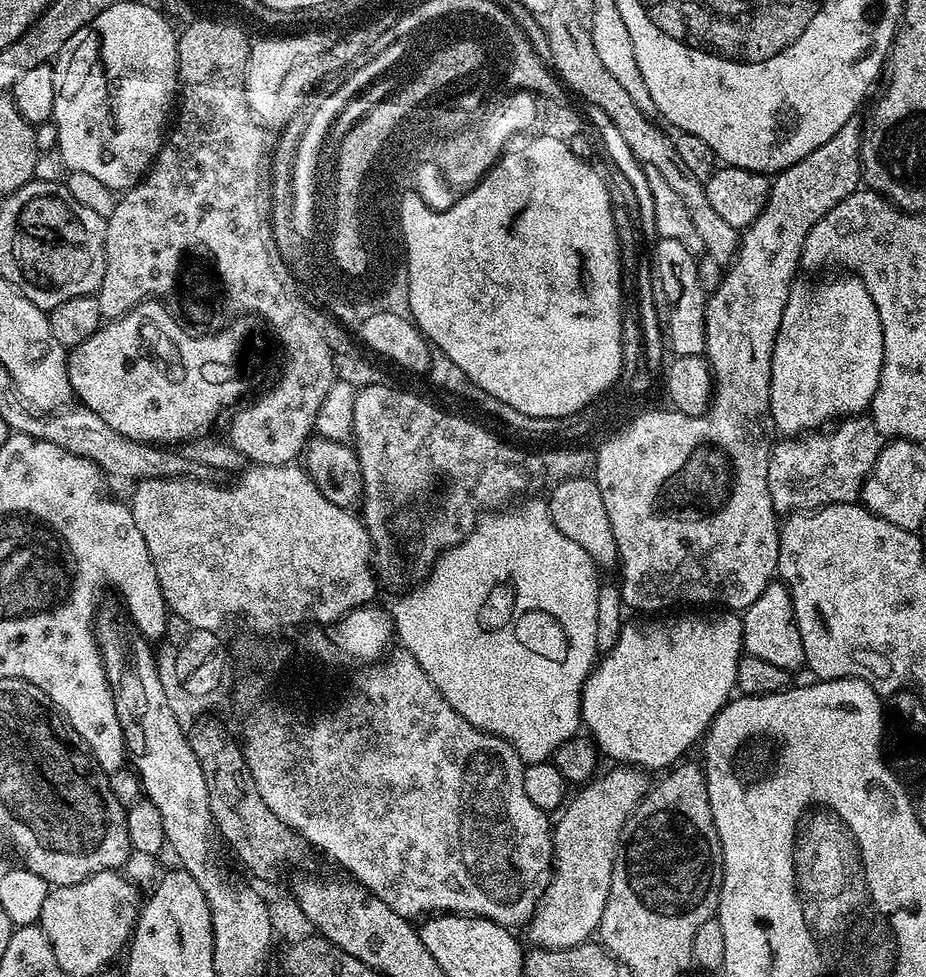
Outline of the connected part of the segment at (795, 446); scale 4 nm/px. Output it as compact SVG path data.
M857 414L851 418L844 418L835 426L829 427L827 430L820 430L815 433L814 438L780 438L772 445L772 453L770 454L770 474L768 481L770 482L770 502L776 507L777 513L791 514L794 512L810 512L818 508L825 508L831 504L854 504L861 499L864 484L868 481L868 476L872 472L872 467L876 465L876 456L880 453L882 447L882 437L880 432L874 426L871 415Z

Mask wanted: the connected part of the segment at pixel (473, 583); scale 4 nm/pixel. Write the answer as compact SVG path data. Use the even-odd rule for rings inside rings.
M528 498L521 508L509 507L507 510L492 510L487 514L481 515L480 519L476 522L476 527L473 528L472 533L458 546L448 549L447 552L441 552L439 558L432 566L431 572L427 573L426 579L419 586L413 587L411 590L405 591L404 596L397 602L393 608L390 608L390 615L394 625L394 636L397 641L401 640L403 651L410 653L413 658L418 662L418 666L422 666L422 670L426 670L426 674L430 678L430 682L434 682L434 686L446 698L446 702L450 702L450 706L454 710L458 710L458 714L462 714L462 718L466 718L466 722L470 722L478 730L489 732L495 736L501 736L504 740L509 740L516 752L519 754L521 760L525 765L542 763L544 761L551 761L555 752L563 743L568 739L577 735L582 728L582 709L580 706L580 699L584 697L584 684L588 681L588 675L592 673L592 669L598 660L598 649L596 646L596 635L598 634L598 590L601 586L601 581L596 580L598 569L594 561L590 558L590 554L586 554L586 550L582 550L582 546L578 546L578 542L570 542L570 538L566 538L566 534L562 534L562 530L558 530L558 526L554 526L554 522L548 513L548 505L543 499L532 500L536 498Z

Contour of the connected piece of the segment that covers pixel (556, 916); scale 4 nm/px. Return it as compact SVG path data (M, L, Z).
M612 766L605 776L597 775L585 783L578 791L581 792L563 805L560 821L555 821L552 830L554 863L548 889L526 925L535 947L569 948L587 944L597 935L610 894L620 835L632 811L650 791L648 776L639 768Z

